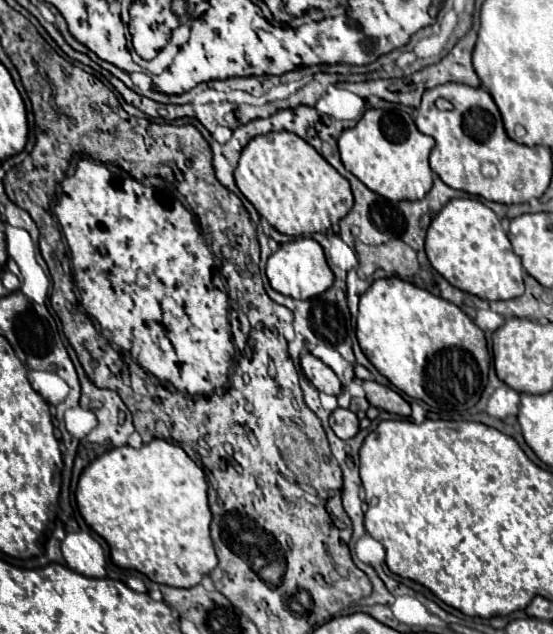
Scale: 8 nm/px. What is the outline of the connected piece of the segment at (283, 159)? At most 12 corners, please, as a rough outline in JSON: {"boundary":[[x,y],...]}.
{"boundary":[[289,131],[253,137],[235,181],[291,237],[353,207],[349,181]]}

